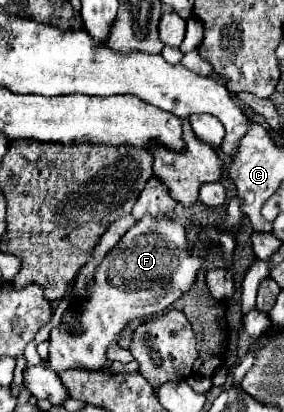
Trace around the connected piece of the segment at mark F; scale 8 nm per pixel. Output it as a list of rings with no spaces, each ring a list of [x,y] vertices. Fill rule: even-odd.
[[[153,216],[139,220],[103,258],[95,276],[95,284],[89,288],[85,300],[77,304],[83,330],[75,334],[65,334],[59,326],[51,330],[49,368],[57,376],[69,368],[103,368],[107,362],[107,346],[117,342],[119,332],[131,318],[143,318],[161,312],[191,288],[195,274],[205,264],[205,258],[201,254],[189,252],[187,246],[185,228],[179,222]]]

